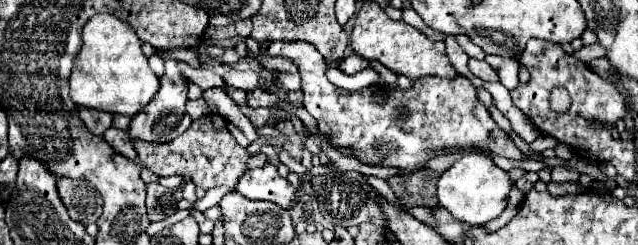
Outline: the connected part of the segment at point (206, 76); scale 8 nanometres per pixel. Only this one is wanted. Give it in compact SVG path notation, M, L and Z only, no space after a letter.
M183 63L181 65L183 67L183 71L185 71L185 75L187 75L187 79L191 81L191 83L195 83L195 85L199 85L201 89L211 89L211 87L227 87L227 83L223 81L223 77L219 77L215 71L211 71L211 69L195 69L195 67L189 67L187 63Z

